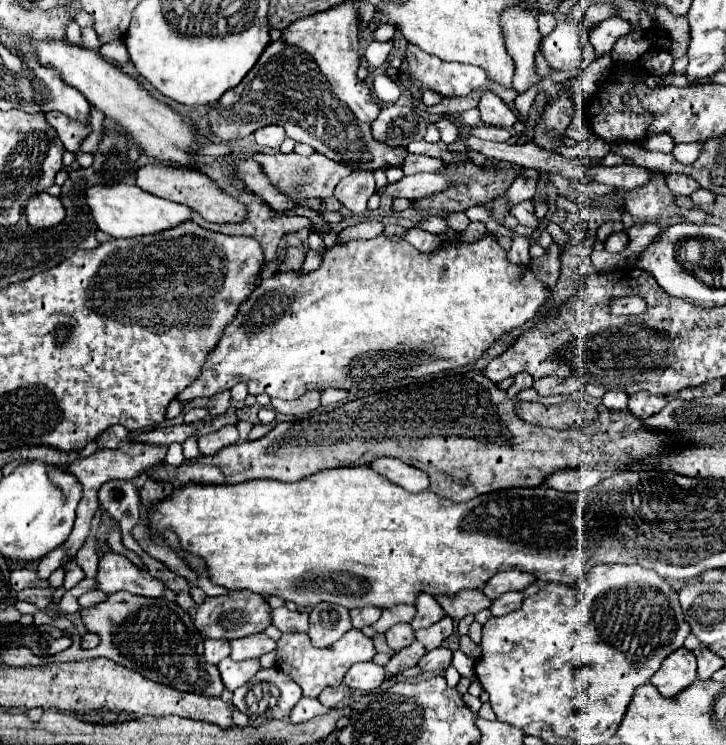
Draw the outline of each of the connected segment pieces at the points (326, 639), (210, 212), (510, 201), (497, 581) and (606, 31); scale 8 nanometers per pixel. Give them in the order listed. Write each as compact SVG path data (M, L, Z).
M316 604L310 612L310 630L308 636L312 640L312 646L316 648L328 648L340 636L344 636L348 630L352 630L348 608L338 604Z
M148 164L144 168L138 170L136 176L136 186L140 186L142 190L158 196L158 198L166 198L172 202L180 202L186 204L188 208L192 208L194 212L198 212L204 220L208 222L218 222L218 224L236 224L236 222L244 222L248 218L248 210L244 206L244 202L240 202L238 198L232 198L230 194L226 194L214 180L210 180L204 172L194 170L194 168L176 168L176 166L158 166L158 164Z
M518 178L506 192L506 206L512 208L524 200L532 200L536 194L536 182L530 178Z
M506 570L506 572L498 572L496 576L492 576L488 580L488 584L484 586L484 594L488 598L498 598L510 590L524 590L528 588L530 584L534 584L536 578L528 572L522 572L522 570Z
M608 18L608 20L600 22L598 28L592 28L590 30L590 44L594 48L596 58L610 54L614 42L620 36L624 36L626 32L630 32L630 24L626 24L624 20L618 20L618 18Z

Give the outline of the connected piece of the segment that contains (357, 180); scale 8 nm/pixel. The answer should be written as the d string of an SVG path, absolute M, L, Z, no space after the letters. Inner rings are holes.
M352 172L334 190L338 202L342 202L350 212L365 212L367 202L375 193L376 184L370 172Z

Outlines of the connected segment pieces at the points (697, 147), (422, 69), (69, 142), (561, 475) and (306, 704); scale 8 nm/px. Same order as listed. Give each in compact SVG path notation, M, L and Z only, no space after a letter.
M694 142L694 144L676 144L674 148L674 158L680 164L692 164L700 154L702 154L702 142Z
M412 44L406 48L404 68L422 86L448 98L466 96L474 88L480 88L488 82L482 68L460 62L444 62Z
M46 112L46 120L58 132L58 136L60 136L60 140L66 146L68 152L78 152L80 144L92 132L92 124L90 122L72 120L72 118L68 118L68 116L60 114L60 112Z
M572 468L570 472L556 472L546 478L546 486L560 492L584 492L602 480L598 468Z
M302 698L296 708L290 712L290 722L292 724L300 724L300 722L306 722L314 716L320 716L320 714L326 714L328 708L322 706L316 698Z

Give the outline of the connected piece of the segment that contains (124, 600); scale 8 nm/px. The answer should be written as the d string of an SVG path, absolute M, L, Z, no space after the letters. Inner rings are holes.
M116 592L108 600L82 610L82 618L84 626L102 638L100 646L94 648L96 656L110 658L128 670L138 670L148 680L180 692L196 692L210 698L224 694L226 686L218 668L204 660L204 636L194 626L194 618L174 600Z

